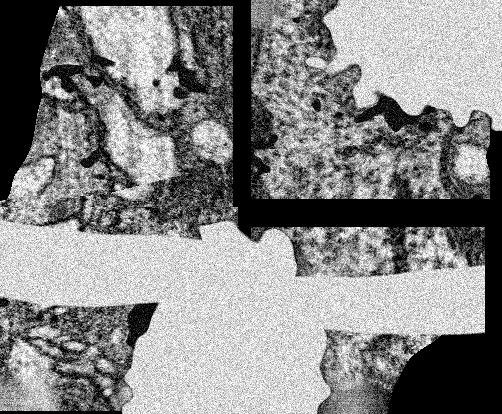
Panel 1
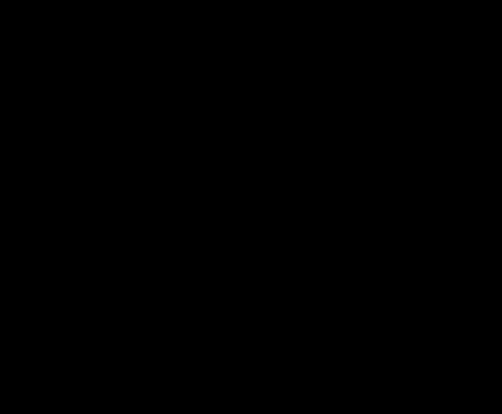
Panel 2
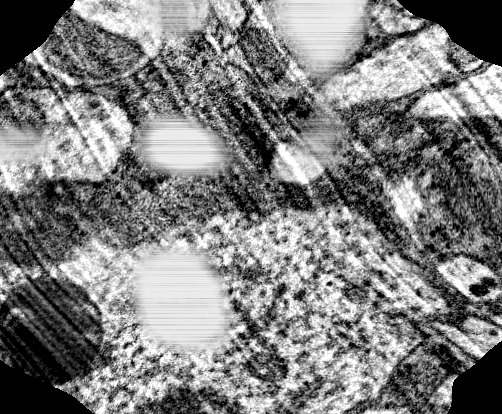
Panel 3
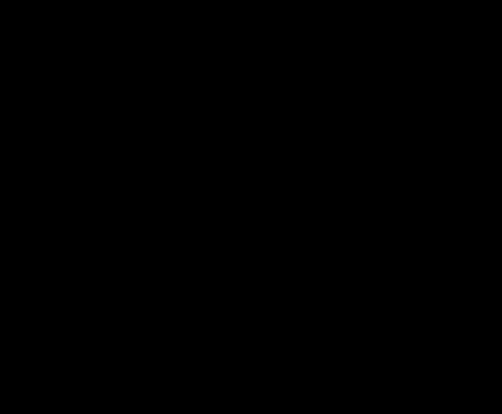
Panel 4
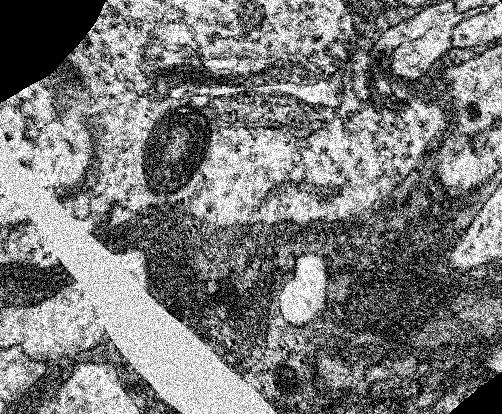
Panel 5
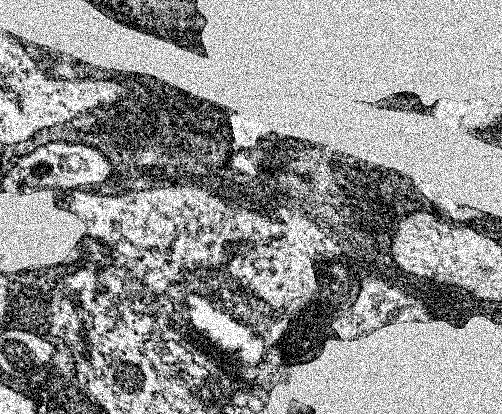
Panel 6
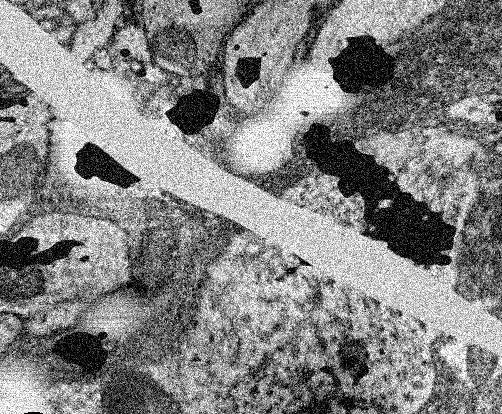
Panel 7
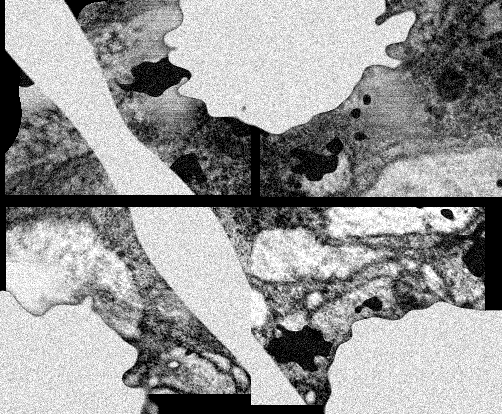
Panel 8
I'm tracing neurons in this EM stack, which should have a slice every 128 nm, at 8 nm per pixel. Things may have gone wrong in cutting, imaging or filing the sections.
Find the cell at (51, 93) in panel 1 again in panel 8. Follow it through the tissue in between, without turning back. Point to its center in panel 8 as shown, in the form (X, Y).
(432, 281)

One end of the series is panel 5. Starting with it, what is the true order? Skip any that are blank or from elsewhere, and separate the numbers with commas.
5, 6, 3, 7, 1, 8

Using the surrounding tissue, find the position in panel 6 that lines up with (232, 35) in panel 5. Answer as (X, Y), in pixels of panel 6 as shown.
(154, 384)

